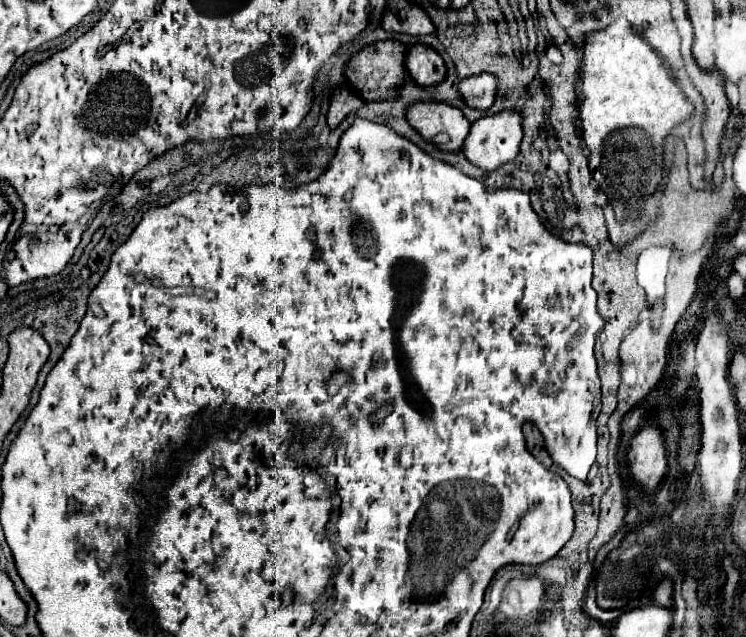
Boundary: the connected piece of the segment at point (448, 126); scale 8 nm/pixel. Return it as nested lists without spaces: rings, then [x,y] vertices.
[[[415,102],[407,110],[407,120],[429,142],[437,134],[447,134],[449,140],[437,144],[445,152],[461,152],[471,130],[471,122],[461,110],[445,102]]]

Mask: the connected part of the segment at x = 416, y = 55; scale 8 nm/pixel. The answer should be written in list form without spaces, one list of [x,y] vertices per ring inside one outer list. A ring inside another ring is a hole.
[[[423,44],[409,48],[407,70],[409,70],[409,76],[423,88],[435,88],[441,82],[445,82],[445,76],[447,76],[443,58],[433,48]]]

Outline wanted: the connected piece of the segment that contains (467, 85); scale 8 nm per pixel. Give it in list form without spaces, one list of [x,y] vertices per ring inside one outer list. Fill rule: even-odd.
[[[485,72],[463,78],[459,84],[459,94],[467,102],[467,106],[477,110],[489,110],[497,96],[497,76]]]

